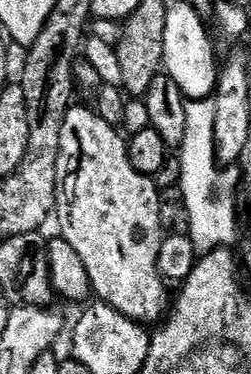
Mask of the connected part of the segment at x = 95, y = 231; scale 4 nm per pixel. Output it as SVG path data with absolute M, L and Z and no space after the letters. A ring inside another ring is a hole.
M80 103L74 104L68 111L65 112L65 122L61 124L61 143L62 146L67 147L73 153L77 153L77 166L70 171L69 174L64 174L63 177L63 205L69 208L69 232L67 232L67 237L72 241L75 251L82 256L83 263L86 264L86 269L90 275L90 283L92 285L92 292L100 298L102 302L111 307L115 307L121 313L132 318L133 321L138 323L150 323L149 321L154 321L154 323L160 322L162 318L170 312L171 309L171 293L165 290L167 286L167 281L165 277L161 274L160 263L160 251L163 244L163 236L161 237L161 193L157 190L157 185L152 176L147 173L141 173L133 165L132 158L129 157L129 146L127 144L126 138L121 138L119 134L118 126L111 122L108 122L106 118L100 116L96 108L89 107L89 109L84 109Z

